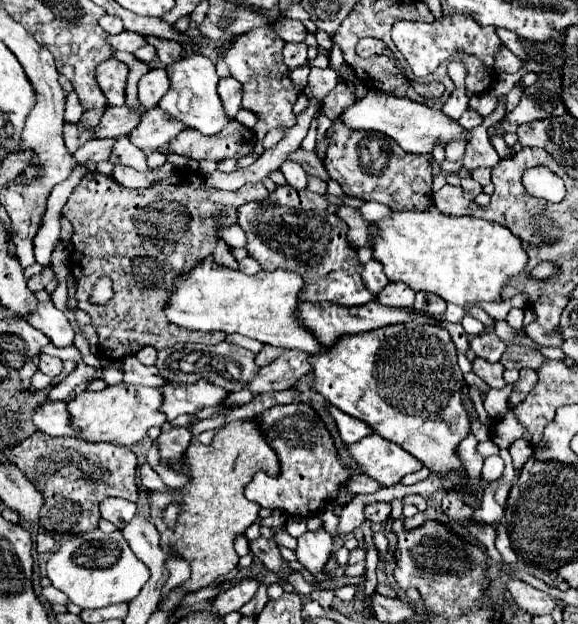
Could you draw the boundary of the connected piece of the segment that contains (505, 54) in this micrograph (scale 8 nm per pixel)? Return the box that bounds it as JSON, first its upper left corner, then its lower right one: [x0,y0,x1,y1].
[493,46,521,72]

